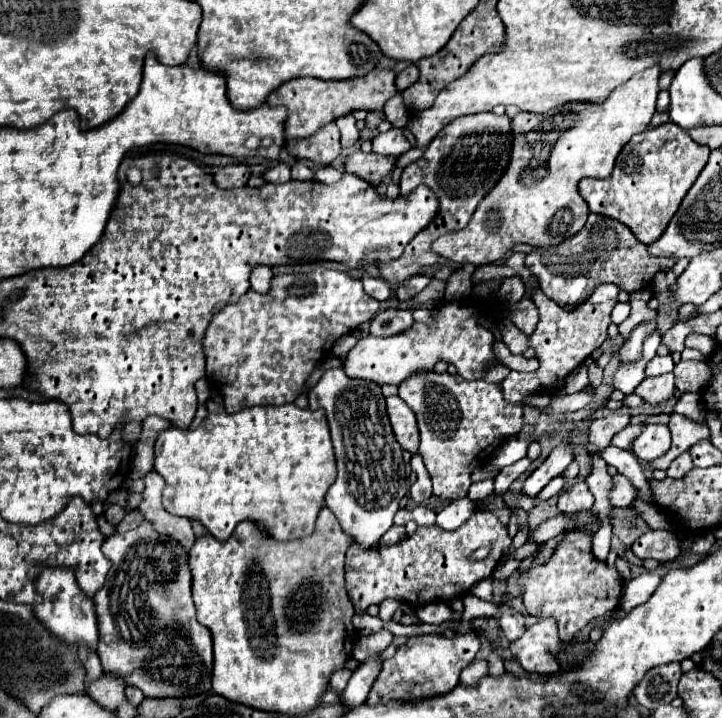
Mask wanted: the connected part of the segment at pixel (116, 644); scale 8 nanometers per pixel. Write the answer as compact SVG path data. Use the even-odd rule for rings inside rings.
M143 521L137 529L107 537L101 549L113 563L105 585L95 593L99 619L97 655L103 673L121 677L125 685L135 685L145 697L191 697L207 693L211 689L213 641L209 629L195 619L187 551L183 551L179 541L155 533L149 521Z

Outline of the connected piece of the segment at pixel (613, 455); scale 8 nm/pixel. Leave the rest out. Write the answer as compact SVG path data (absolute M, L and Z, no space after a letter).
M609 445L607 449L601 451L601 457L603 457L609 465L617 467L617 471L619 471L621 475L625 475L627 479L631 479L631 483L639 489L639 499L641 499L641 501L647 501L647 503L653 501L653 499L651 499L651 493L649 493L649 485L647 485L645 473L643 473L643 469L641 469L641 465L639 465L639 459L637 459L631 451Z

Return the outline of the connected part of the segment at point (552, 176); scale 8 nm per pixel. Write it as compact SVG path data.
M655 65L651 69L633 75L623 85L615 87L603 103L575 101L575 103L561 105L561 109L553 109L543 115L535 115L535 113L515 115L511 119L511 131L513 131L511 161L503 171L503 177L495 183L491 193L487 193L487 197L483 197L483 201L477 205L467 227L455 233L445 233L431 245L431 249L437 255L455 263L487 265L499 261L515 243L545 247L545 245L557 245L559 241L565 241L567 237L575 235L585 225L589 215L589 207L585 199L579 195L577 183L583 177L597 177L597 179L609 177L619 151L629 143L633 135L643 133L649 127L651 117L657 111L655 103L659 95L659 77L661 77L661 69L659 65Z

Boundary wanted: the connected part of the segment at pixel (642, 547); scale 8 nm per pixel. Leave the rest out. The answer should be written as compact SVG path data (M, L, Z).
M649 529L633 543L631 551L639 559L651 557L651 559L657 559L659 563L667 563L667 561L673 561L681 553L681 547L679 547L679 539L673 531Z

